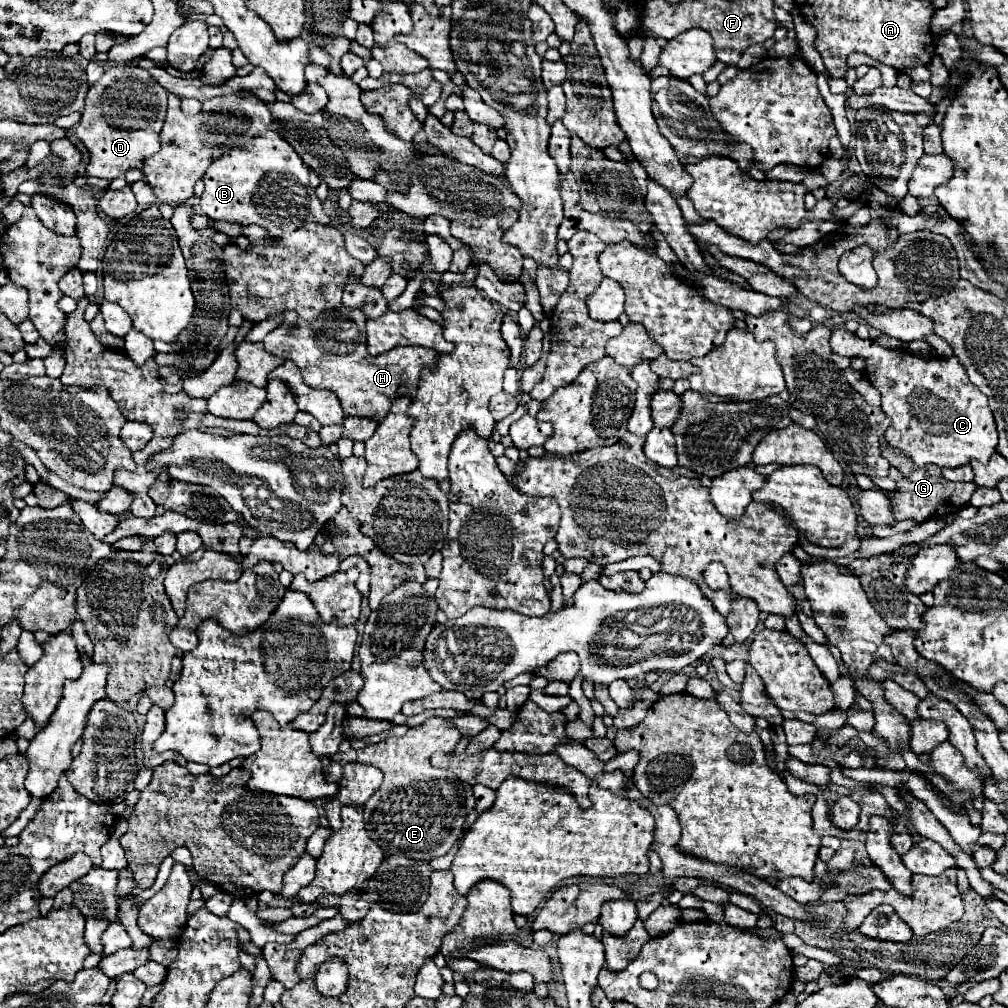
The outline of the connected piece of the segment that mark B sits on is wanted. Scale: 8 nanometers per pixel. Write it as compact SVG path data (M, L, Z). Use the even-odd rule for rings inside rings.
M274 130L254 136L244 146L224 152L224 156L210 164L204 174L200 206L210 220L226 220L240 226L258 224L270 232L294 232L306 222L330 222L308 182L308 168L304 168L294 148Z

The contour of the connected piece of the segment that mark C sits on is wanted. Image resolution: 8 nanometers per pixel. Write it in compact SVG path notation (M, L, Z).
M842 328L832 330L830 346L852 346L852 356L862 358L866 362L864 372L868 380L872 380L876 390L882 394L880 408L892 420L888 434L884 434L890 446L904 450L912 460L916 460L918 466L936 464L938 468L958 468L958 466L970 464L970 460L988 464L990 456L996 452L996 446L998 446L998 432L996 432L994 416L992 416L992 410L988 408L988 398L976 386L968 382L964 366L954 356L920 358L906 350L888 350L872 340L860 340Z

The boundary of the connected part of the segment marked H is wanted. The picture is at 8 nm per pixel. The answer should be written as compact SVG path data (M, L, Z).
M352 308L352 312L346 310L346 340L338 340L306 320L298 320L294 328L280 324L264 338L264 348L274 356L298 364L310 388L336 392L348 416L372 416L380 422L388 414L390 402L404 394L416 396L418 372L424 366L432 366L438 354L428 348L398 346L380 356L370 356L364 344L364 318L364 312L358 308Z

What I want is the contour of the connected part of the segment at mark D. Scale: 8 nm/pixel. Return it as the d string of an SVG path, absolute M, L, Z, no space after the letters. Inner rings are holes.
M108 66L102 78L88 90L82 120L76 130L76 136L90 152L90 162L86 166L88 176L114 180L130 168L142 168L144 158L156 154L160 150L160 130L166 116L166 98L168 90L164 90L140 66ZM144 106L154 106L154 110Z

